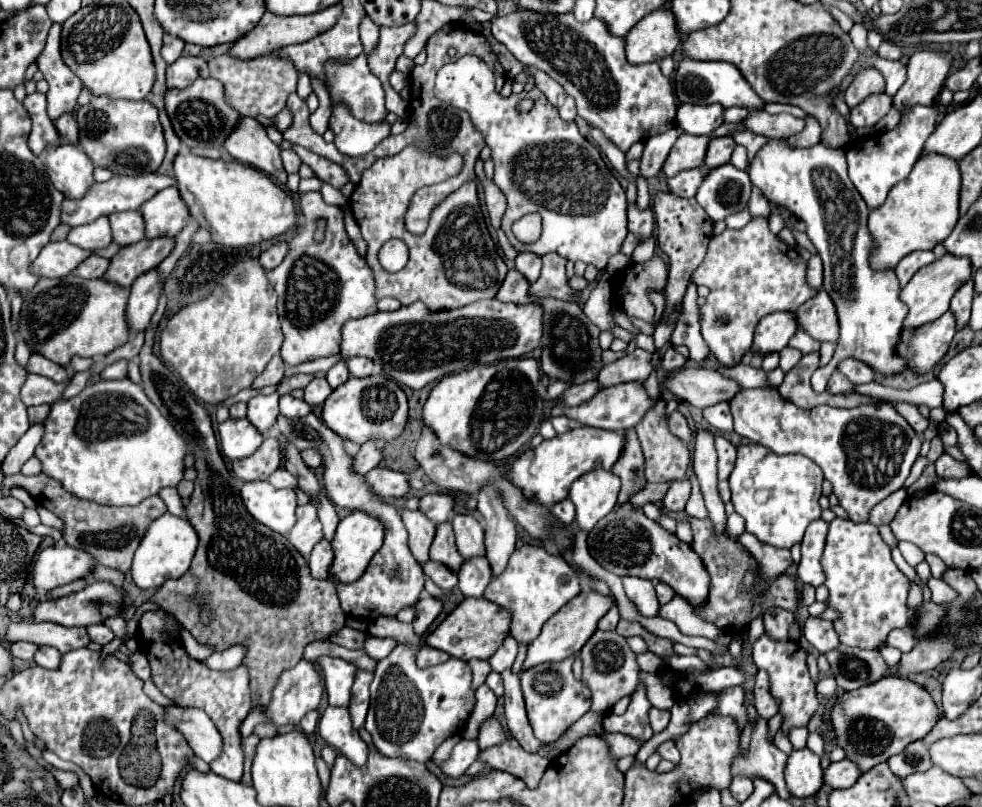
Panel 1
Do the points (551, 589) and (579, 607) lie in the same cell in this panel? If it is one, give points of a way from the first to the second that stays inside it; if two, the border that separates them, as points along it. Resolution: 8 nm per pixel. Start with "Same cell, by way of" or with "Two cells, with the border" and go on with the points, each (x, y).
Two cells, with the border (528, 647), (540, 635), (544, 624), (556, 612), (559, 612), (565, 605), (568, 605), (572, 598), (578, 596), (585, 589)

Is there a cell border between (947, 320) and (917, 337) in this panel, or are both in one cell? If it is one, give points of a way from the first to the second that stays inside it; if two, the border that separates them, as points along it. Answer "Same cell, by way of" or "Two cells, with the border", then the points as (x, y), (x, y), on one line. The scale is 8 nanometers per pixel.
Same cell, by way of (931, 335)

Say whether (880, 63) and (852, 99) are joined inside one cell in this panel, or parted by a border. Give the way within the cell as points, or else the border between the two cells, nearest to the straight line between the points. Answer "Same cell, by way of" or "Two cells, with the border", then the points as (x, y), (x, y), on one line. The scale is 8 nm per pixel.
Two cells, with the border (844, 88), (850, 86), (855, 75), (862, 68), (874, 67), (885, 78), (885, 93)

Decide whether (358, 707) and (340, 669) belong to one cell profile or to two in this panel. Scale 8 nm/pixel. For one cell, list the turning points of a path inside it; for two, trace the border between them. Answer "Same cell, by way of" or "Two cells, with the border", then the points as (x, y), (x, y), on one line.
Two cells, with the border (347, 708), (350, 705), (351, 687), (354, 683), (354, 678), (357, 669)

